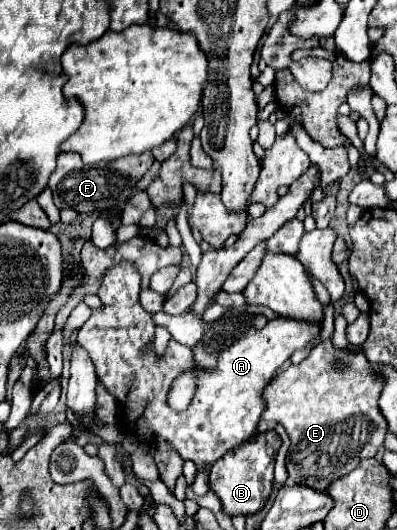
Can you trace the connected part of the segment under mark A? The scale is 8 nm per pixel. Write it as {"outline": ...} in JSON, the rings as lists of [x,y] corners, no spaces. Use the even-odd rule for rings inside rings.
{"outline":[[[123,261],[111,267],[97,293],[101,309],[95,309],[77,331],[77,341],[93,359],[101,383],[117,399],[125,431],[131,431],[141,439],[149,435],[149,443],[169,443],[183,461],[193,461],[197,471],[203,471],[227,451],[251,439],[265,409],[261,399],[263,387],[293,351],[303,349],[311,339],[319,337],[321,329],[311,323],[279,317],[269,321],[261,331],[243,329],[237,333],[233,343],[219,353],[215,369],[197,369],[193,347],[181,345],[175,339],[169,339],[161,357],[155,353],[155,323],[151,313],[141,307],[139,291],[141,275],[133,263]],[[187,371],[197,373],[197,393],[189,407],[177,413],[167,405],[167,395],[173,381]]]}

